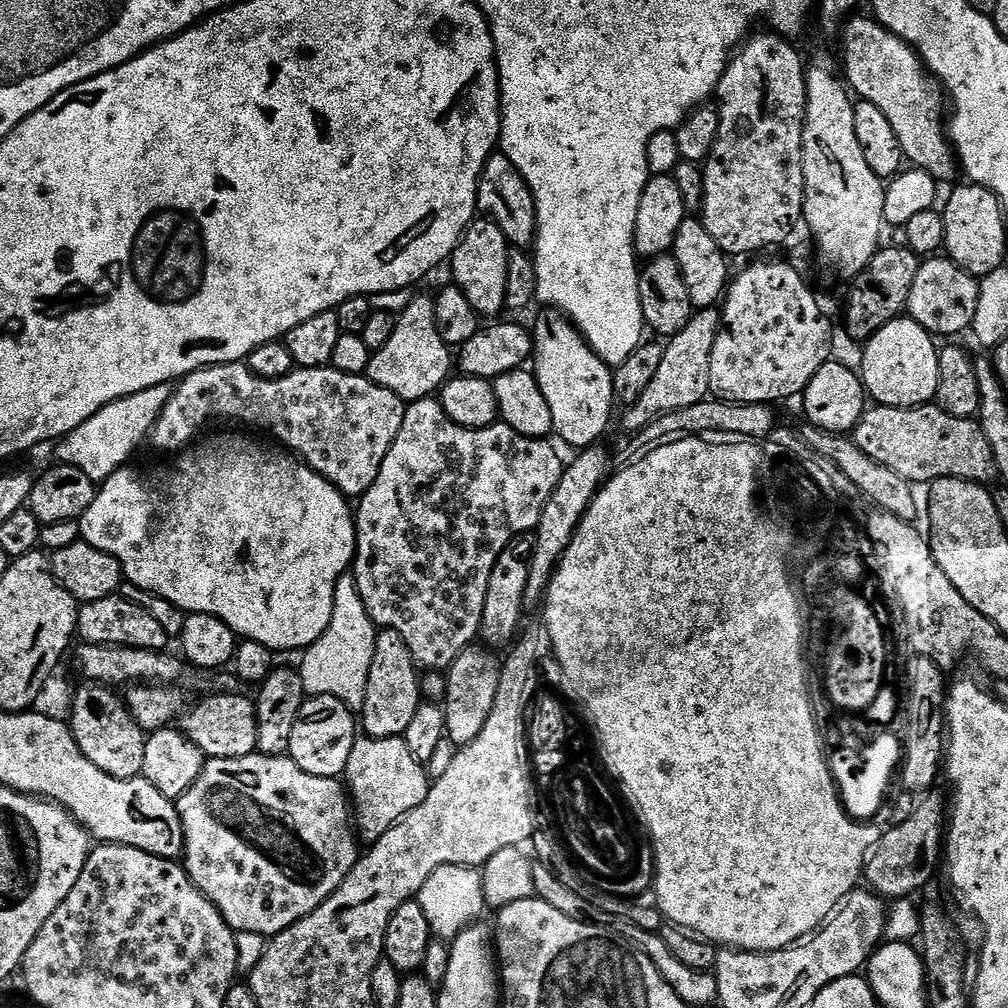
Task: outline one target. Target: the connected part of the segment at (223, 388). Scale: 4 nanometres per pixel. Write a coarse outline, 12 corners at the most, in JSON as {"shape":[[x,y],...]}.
{"shape":[[331,366],[191,372],[150,433],[237,420],[345,497],[374,486],[405,401]]}

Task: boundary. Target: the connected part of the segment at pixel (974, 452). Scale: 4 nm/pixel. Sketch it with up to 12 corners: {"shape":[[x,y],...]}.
{"shape":[[935,403],[869,407],[862,454],[916,486],[988,486],[979,423]]}

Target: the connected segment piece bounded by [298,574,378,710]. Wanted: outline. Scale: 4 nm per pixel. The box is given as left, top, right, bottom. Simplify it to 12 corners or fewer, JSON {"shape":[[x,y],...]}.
{"shape":[[355,576],[298,664],[309,697],[363,709],[377,631]]}

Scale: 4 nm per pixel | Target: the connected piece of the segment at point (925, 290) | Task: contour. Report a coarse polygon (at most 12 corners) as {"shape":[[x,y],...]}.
{"shape":[[925,259],[907,315],[933,337],[971,329],[980,280]]}

